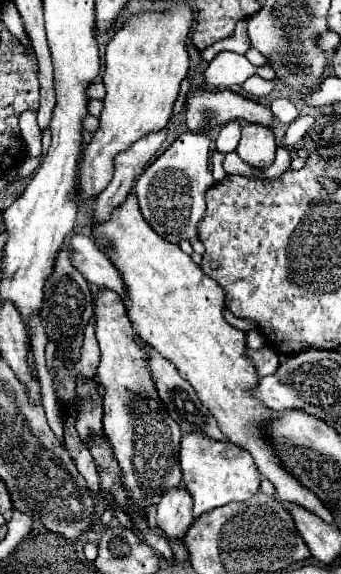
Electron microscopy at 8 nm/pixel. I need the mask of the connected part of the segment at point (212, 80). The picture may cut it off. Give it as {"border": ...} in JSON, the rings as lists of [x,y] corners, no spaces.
{"border":[[[221,52],[213,58],[213,62],[209,62],[203,78],[211,88],[227,88],[233,84],[243,84],[249,76],[255,74],[255,70],[257,68],[253,68],[245,56],[235,52]]]}

